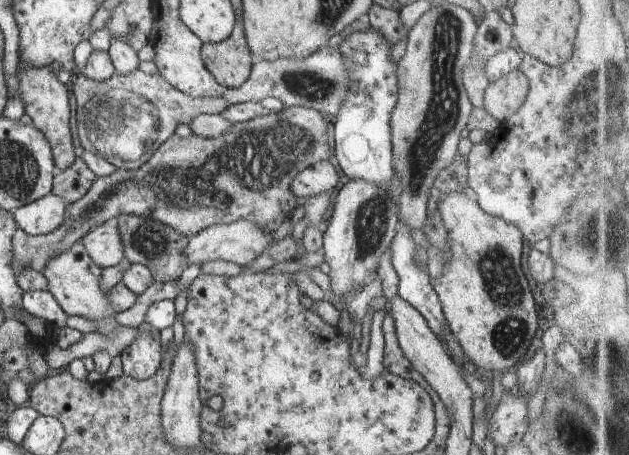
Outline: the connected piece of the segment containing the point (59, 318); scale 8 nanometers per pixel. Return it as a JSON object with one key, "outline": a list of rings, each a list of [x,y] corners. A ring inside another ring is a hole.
{"outline":[[[48,289],[24,292],[22,306],[36,320],[43,319],[43,323],[50,321],[58,327],[63,327],[67,323],[68,315]]]}

